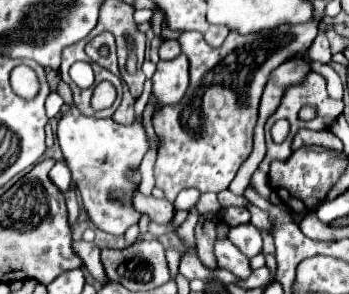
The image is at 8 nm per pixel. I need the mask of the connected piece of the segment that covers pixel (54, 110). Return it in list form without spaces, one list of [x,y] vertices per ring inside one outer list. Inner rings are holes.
[[[49,93],[49,97],[47,97],[47,101],[45,101],[45,111],[47,111],[47,117],[49,119],[53,119],[53,117],[57,117],[57,113],[59,113],[59,109],[61,109],[61,105],[63,105],[63,99],[57,95],[57,93]]]

